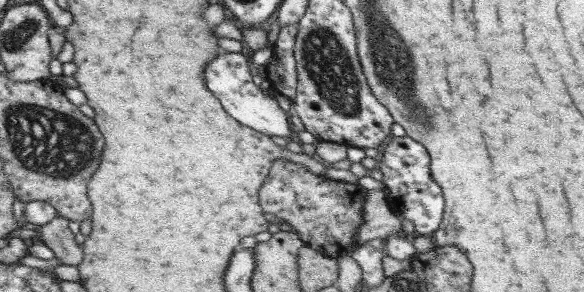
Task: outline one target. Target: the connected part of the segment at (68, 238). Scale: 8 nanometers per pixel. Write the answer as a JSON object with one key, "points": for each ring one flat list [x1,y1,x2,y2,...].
{"points":[[58,214,55,220,41,226,40,240,60,260,61,264,79,266,84,259,84,248,75,242,75,234,69,228,69,219]]}

